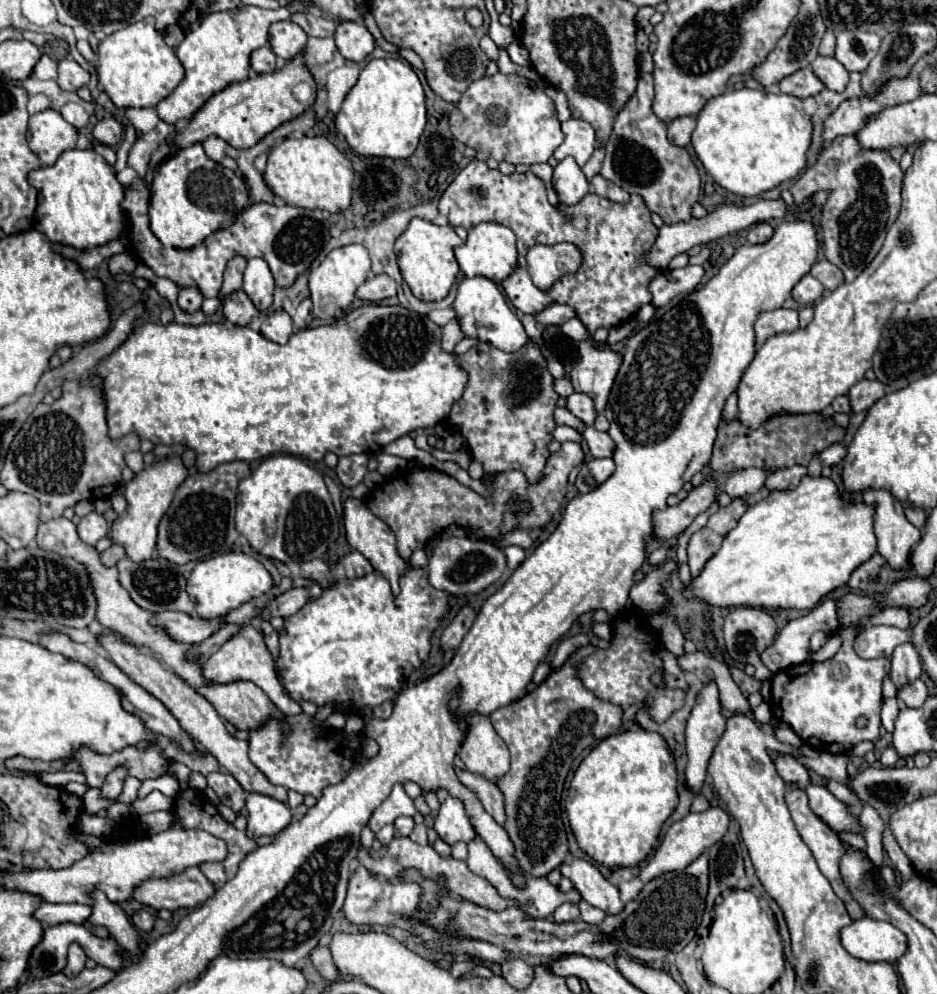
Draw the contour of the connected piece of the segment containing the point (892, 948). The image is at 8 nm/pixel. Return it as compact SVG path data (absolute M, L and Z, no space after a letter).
M863 917L841 929L843 947L863 961L897 963L907 951L907 937L889 921Z

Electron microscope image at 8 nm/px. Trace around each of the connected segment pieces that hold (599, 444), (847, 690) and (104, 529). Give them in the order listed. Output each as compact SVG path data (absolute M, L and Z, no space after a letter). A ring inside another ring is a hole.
M585 427L583 431L579 431L583 441L587 443L589 447L589 453L593 457L611 457L611 451L613 451L613 441L609 439L607 433L601 433L597 431L595 427Z
M847 593L837 601L839 629L835 635L841 635L843 645L835 657L823 663L801 663L779 671L771 677L771 699L769 707L779 721L791 725L791 729L815 751L825 753L847 753L859 741L877 741L881 729L881 683L889 673L889 659L861 659L853 651L853 641L861 627L857 625L863 617L879 615L881 607L873 597L861 597L857 593ZM859 715L869 719L865 729L857 729L855 721Z
M89 513L81 519L81 523L77 525L77 533L79 537L89 543L89 545L95 545L101 537L105 537L109 533L109 527L107 527L107 521L103 515L99 513Z

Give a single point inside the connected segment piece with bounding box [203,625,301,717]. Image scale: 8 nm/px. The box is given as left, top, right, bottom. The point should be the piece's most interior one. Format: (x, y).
(245, 656)

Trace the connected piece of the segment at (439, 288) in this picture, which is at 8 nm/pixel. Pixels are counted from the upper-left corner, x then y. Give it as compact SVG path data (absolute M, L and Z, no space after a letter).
M419 217L411 219L409 227L395 241L395 255L401 275L417 299L441 301L447 297L447 293L459 273L459 265L453 257L453 247L457 247L461 243L463 241L457 237L457 233L449 225L439 227L431 221L419 219Z

